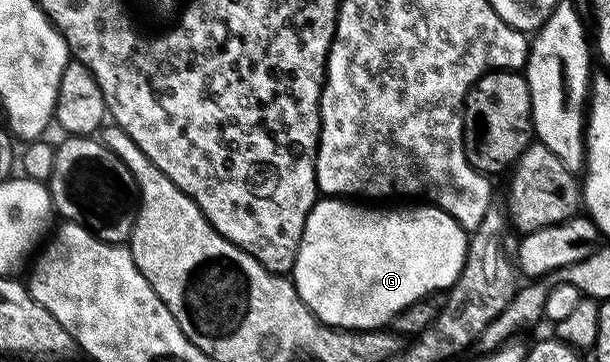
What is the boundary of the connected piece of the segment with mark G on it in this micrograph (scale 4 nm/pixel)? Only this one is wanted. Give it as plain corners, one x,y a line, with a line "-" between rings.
320,198
310,210
306,218
304,233
300,239
300,248
296,252
296,264
292,267
290,276
296,285
296,292
306,302
306,306
314,313
323,324
329,324
331,328
350,328
353,330
380,330
385,327
406,306
410,306
415,300
423,300
431,297
432,292
443,293
451,288
452,283
460,276
464,265
464,259
468,253
469,233
461,228
460,224
450,215
446,214
436,205
420,202
417,208
388,208
383,212
380,206
365,206
360,202
349,202
344,198

